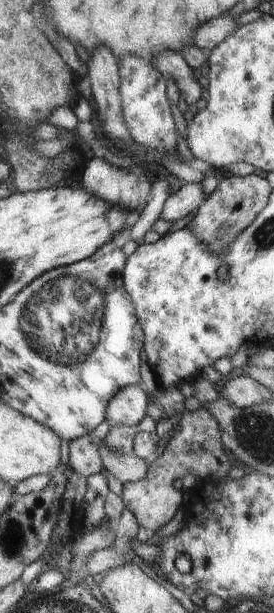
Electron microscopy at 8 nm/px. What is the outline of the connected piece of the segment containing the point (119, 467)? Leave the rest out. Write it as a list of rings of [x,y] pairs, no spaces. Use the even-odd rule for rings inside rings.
[[[106,437],[102,439],[98,453],[100,453],[100,459],[102,459],[102,467],[112,477],[120,479],[124,485],[134,483],[134,481],[142,481],[144,475],[148,473],[148,465],[144,463],[144,459],[136,457],[134,453],[124,455],[124,453],[112,451],[110,447],[106,447]]]

